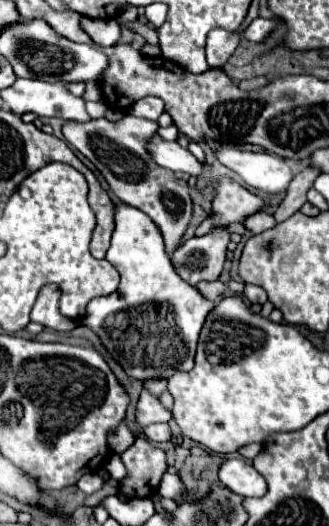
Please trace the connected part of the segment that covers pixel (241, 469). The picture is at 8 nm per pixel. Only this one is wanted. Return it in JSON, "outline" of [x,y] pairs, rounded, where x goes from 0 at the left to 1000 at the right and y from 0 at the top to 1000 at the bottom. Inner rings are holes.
{"outline":[[[726,871],[684,875],[666,894],[666,913],[702,935],[733,939],[745,947],[757,947],[757,943],[787,947],[812,935],[805,909],[751,875],[726,875]]]}

